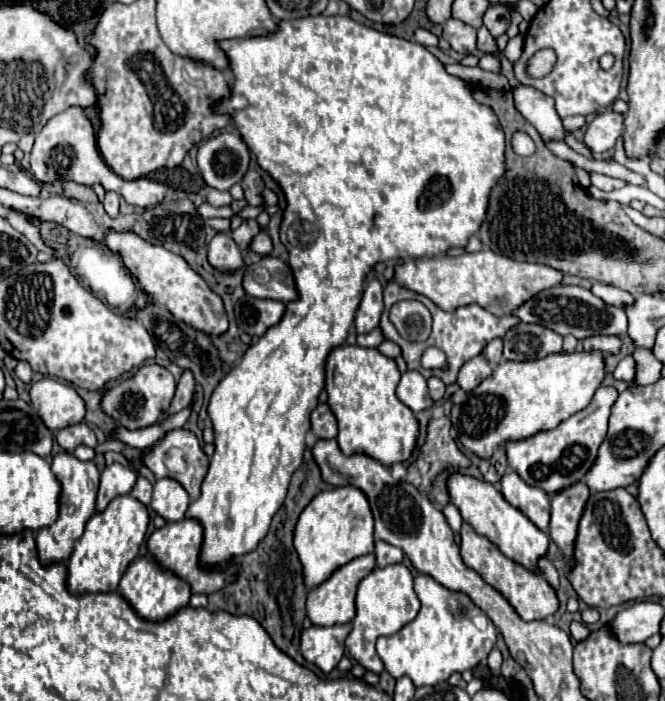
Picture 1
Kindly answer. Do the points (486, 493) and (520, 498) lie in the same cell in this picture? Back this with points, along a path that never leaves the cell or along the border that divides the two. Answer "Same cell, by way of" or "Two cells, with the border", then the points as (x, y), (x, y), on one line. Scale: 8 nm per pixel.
Two cells, with the border (500, 491), (510, 505), (522, 511), (538, 529), (548, 533)

